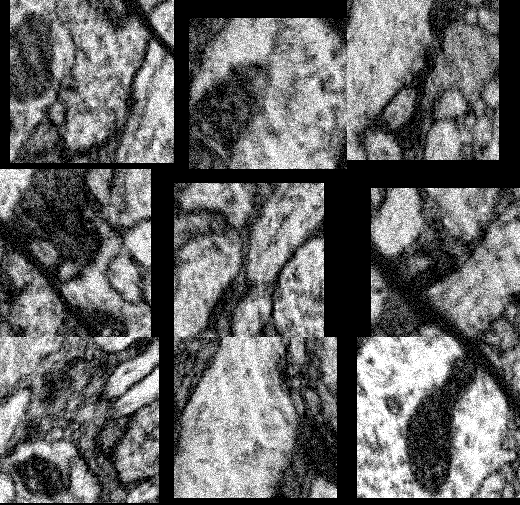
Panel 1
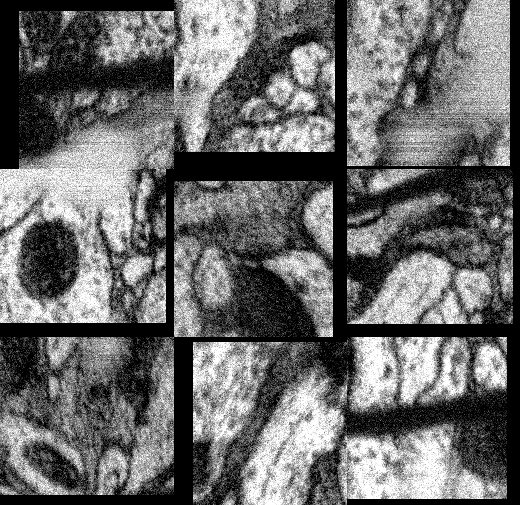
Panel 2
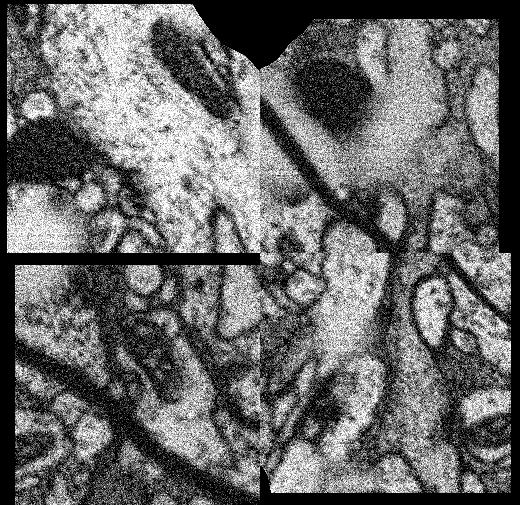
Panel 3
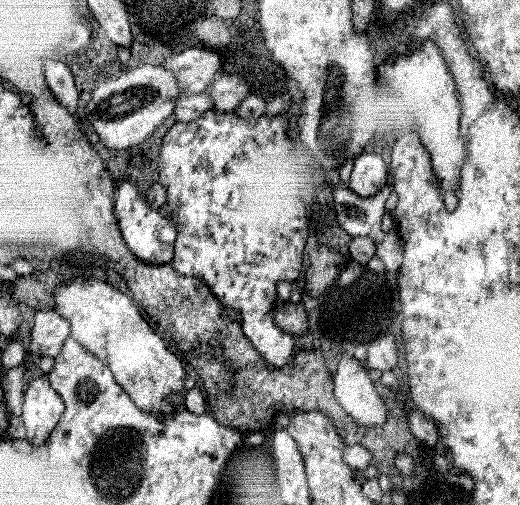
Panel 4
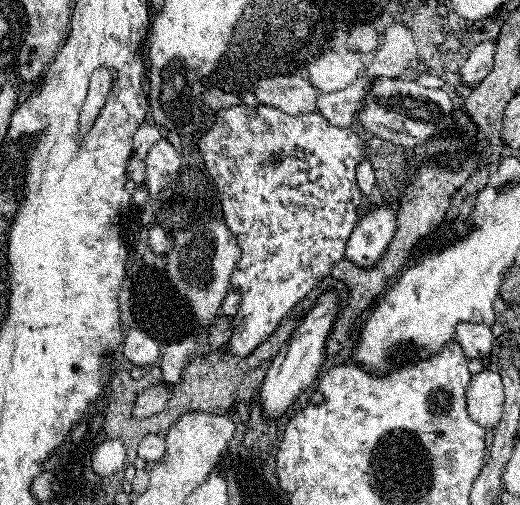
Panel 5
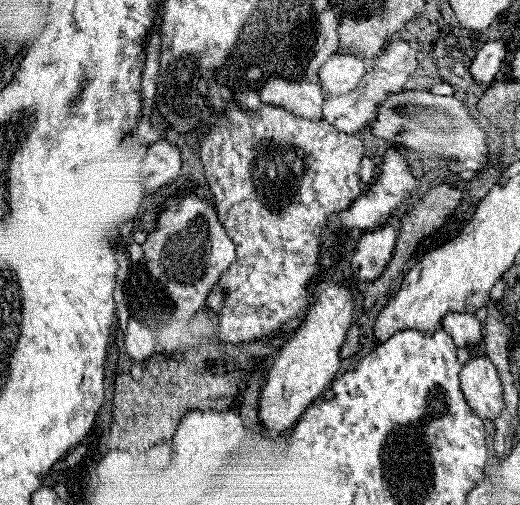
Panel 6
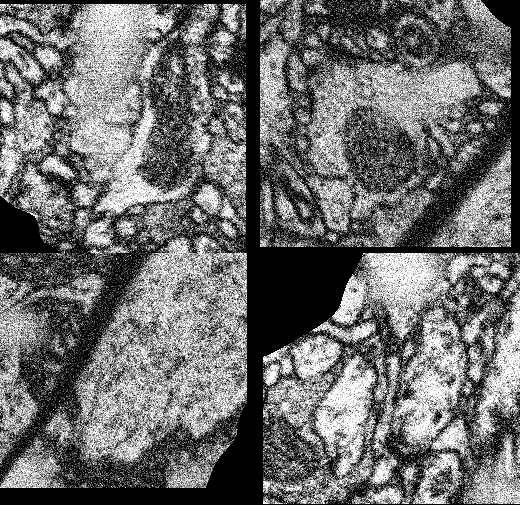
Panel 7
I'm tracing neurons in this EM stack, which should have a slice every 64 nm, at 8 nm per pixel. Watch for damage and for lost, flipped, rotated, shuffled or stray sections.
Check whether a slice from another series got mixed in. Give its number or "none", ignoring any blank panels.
7

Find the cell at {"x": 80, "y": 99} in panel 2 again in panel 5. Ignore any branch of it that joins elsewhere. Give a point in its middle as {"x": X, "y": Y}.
{"x": 232, "y": 303}

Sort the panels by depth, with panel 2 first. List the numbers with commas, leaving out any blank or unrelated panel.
2, 4, 3, 5, 6, 1

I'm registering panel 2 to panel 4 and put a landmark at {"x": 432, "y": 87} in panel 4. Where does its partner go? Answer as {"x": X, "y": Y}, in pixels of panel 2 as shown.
{"x": 276, "y": 454}

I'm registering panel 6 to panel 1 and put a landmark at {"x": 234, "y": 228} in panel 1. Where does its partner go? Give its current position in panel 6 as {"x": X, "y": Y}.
{"x": 234, "y": 398}

